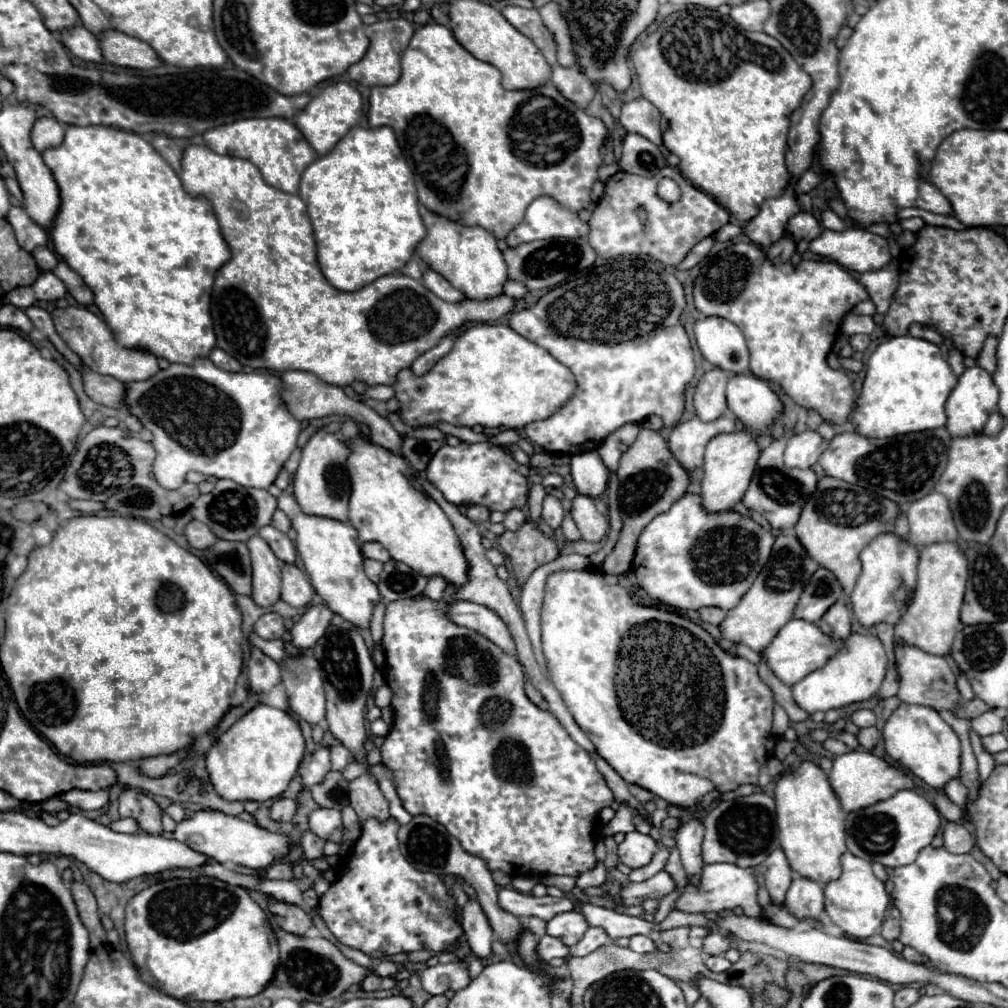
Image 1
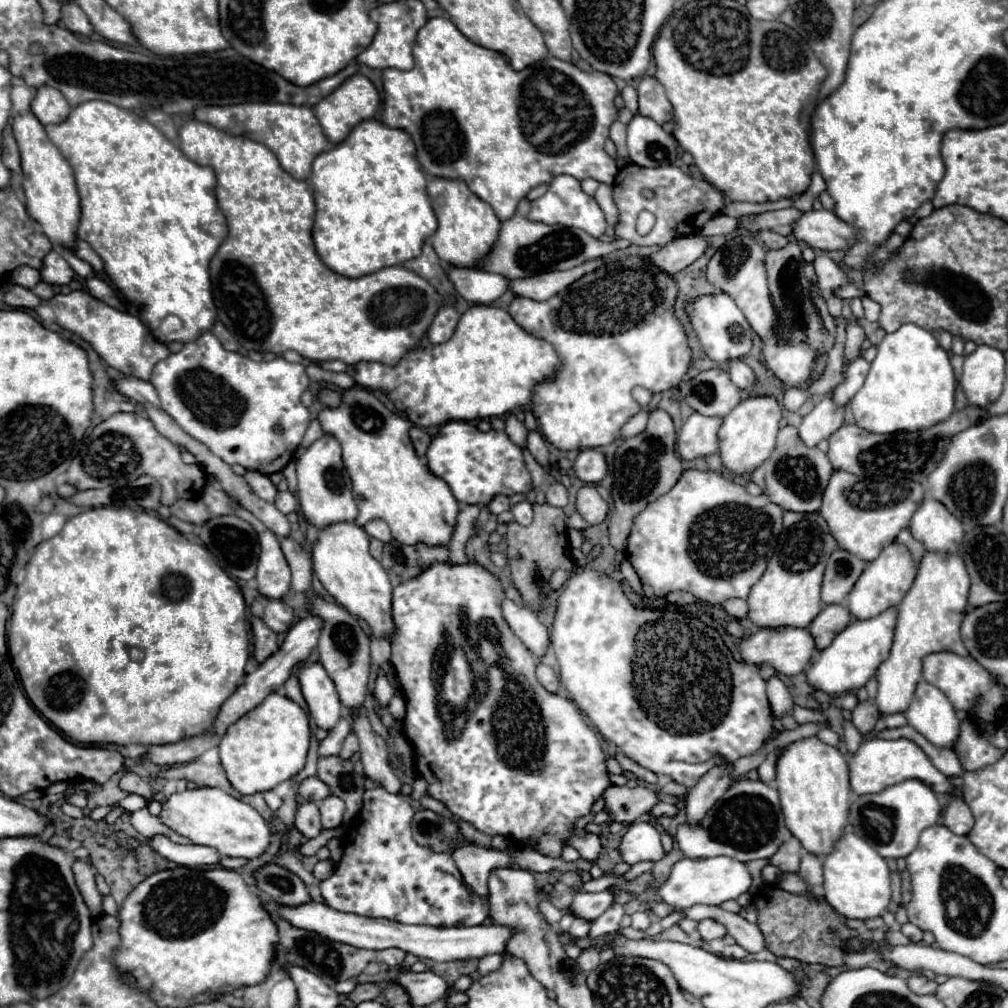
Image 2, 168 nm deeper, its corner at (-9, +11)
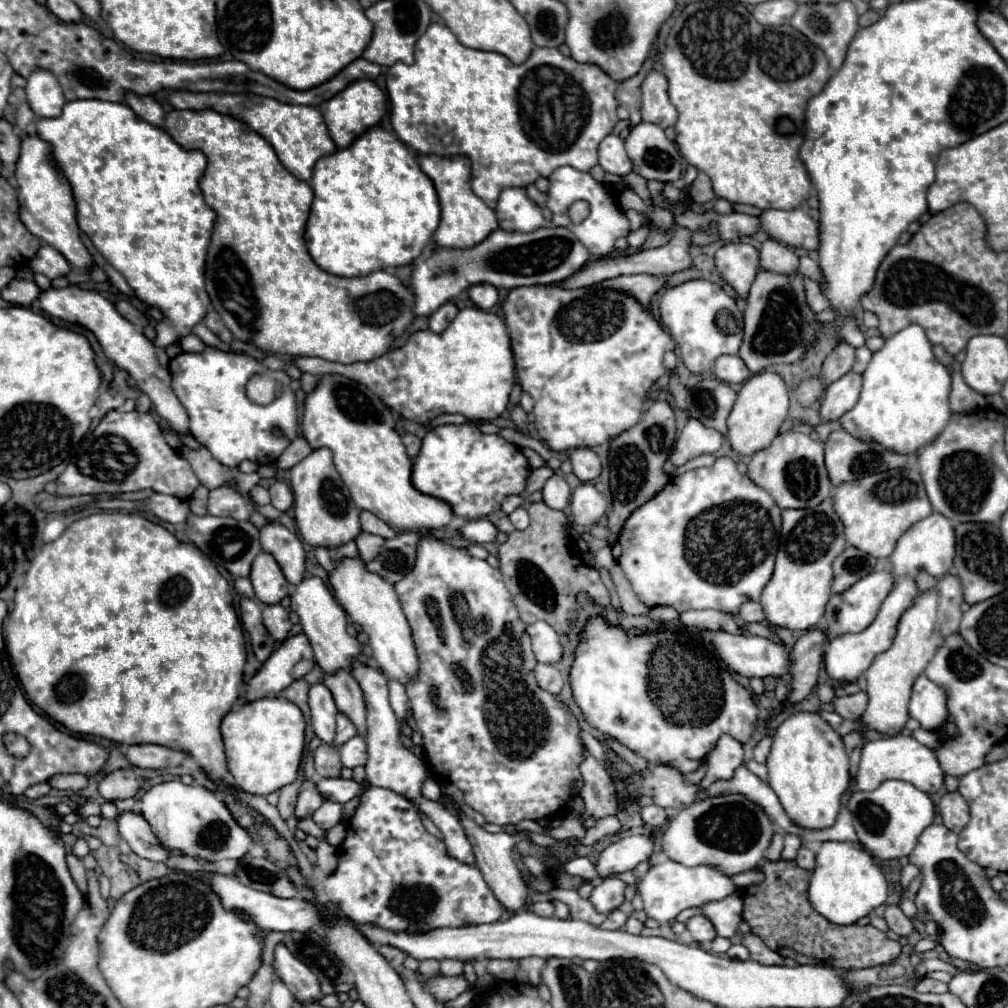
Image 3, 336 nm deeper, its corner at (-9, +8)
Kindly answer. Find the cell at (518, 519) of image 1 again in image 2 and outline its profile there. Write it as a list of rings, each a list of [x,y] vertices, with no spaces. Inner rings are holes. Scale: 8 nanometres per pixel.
[[[519,502],[519,504],[515,504],[513,508],[511,508],[511,512],[513,512],[513,516],[515,516],[515,522],[517,524],[523,524],[523,526],[527,526],[531,520],[533,520],[533,506],[531,506],[531,502]]]

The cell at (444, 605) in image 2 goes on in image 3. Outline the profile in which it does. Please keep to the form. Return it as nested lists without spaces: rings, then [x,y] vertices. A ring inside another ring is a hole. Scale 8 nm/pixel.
[[[423,537],[417,547],[417,561],[415,561],[413,571],[409,571],[409,575],[405,575],[405,579],[395,583],[395,591],[397,591],[401,609],[409,621],[409,627],[413,633],[413,643],[417,649],[417,659],[419,659],[417,677],[409,679],[409,683],[405,683],[405,689],[411,699],[411,709],[415,715],[417,729],[423,735],[427,765],[437,773],[439,779],[445,779],[445,781],[453,783],[457,789],[461,789],[463,797],[465,797],[465,805],[475,809],[477,813],[481,813],[487,823],[517,825],[523,819],[539,821],[539,819],[549,819],[549,815],[555,815],[563,807],[573,807],[573,801],[579,795],[575,791],[581,791],[579,765],[581,765],[581,751],[585,751],[585,745],[581,741],[581,727],[565,703],[557,701],[551,693],[543,691],[537,685],[535,675],[533,675],[537,661],[531,651],[531,641],[529,641],[529,635],[525,633],[523,621],[517,615],[513,599],[503,583],[501,571],[493,569],[483,559],[467,555],[465,549],[455,549],[455,547],[449,547],[449,545],[433,539],[433,537]]]

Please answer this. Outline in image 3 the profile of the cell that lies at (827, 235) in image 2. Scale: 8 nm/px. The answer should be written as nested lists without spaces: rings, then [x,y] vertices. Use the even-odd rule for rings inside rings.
[[[767,209],[765,213],[761,213],[761,229],[779,243],[807,251],[817,251],[821,243],[819,223],[811,219],[803,209]]]

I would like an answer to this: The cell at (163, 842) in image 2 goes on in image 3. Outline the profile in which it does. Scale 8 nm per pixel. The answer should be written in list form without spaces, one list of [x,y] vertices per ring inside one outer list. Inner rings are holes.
[[[127,811],[117,817],[117,825],[119,825],[121,837],[131,845],[131,849],[139,857],[157,861],[157,863],[165,863],[171,857],[169,851],[165,851],[165,847],[157,843],[157,837],[153,835],[153,831],[149,831],[149,823],[145,823],[141,815]]]

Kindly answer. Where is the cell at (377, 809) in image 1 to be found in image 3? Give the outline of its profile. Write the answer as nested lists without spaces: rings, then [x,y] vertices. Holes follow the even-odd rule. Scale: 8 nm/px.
[[[339,671],[337,675],[325,675],[325,685],[331,689],[337,709],[347,715],[357,727],[359,737],[367,737],[367,717],[365,717],[365,699],[359,683],[351,673]]]

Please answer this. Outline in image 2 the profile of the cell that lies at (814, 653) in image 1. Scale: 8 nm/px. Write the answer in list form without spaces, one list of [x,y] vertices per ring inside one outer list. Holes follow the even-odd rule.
[[[761,628],[761,630],[753,632],[751,636],[741,638],[737,650],[739,650],[743,662],[755,664],[755,666],[769,664],[779,674],[785,674],[785,676],[801,674],[809,666],[811,656],[815,652],[813,636],[809,636],[807,628]]]

